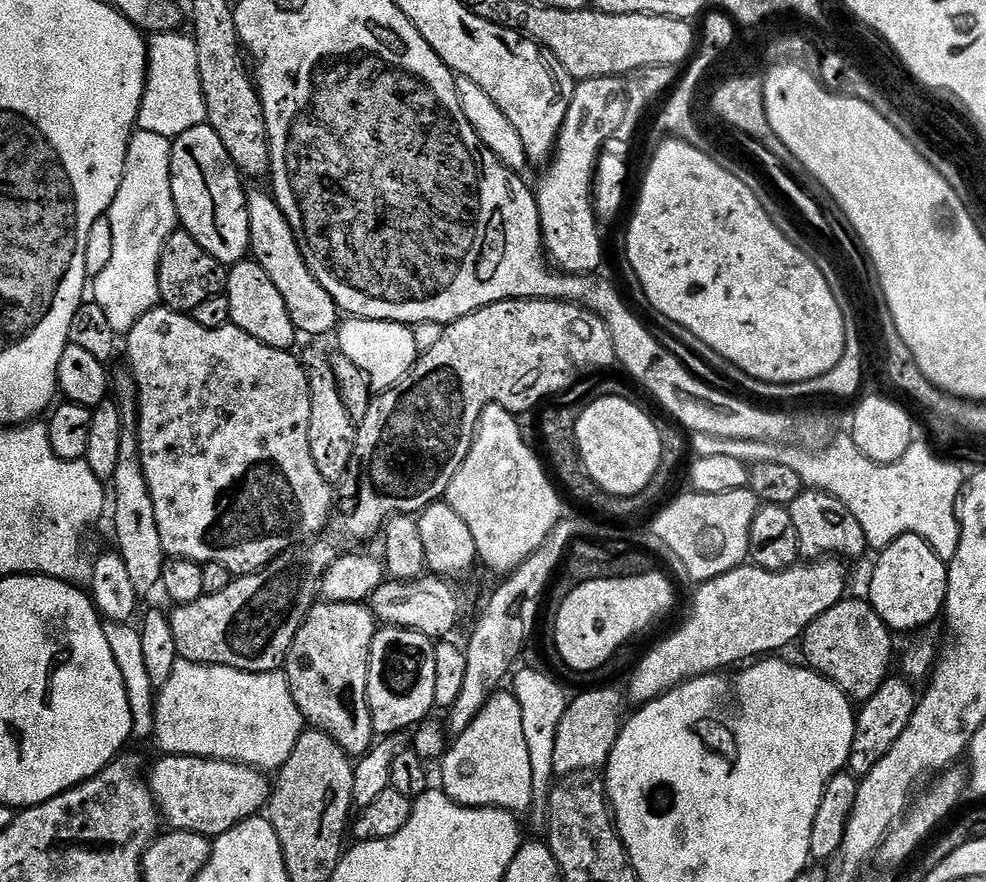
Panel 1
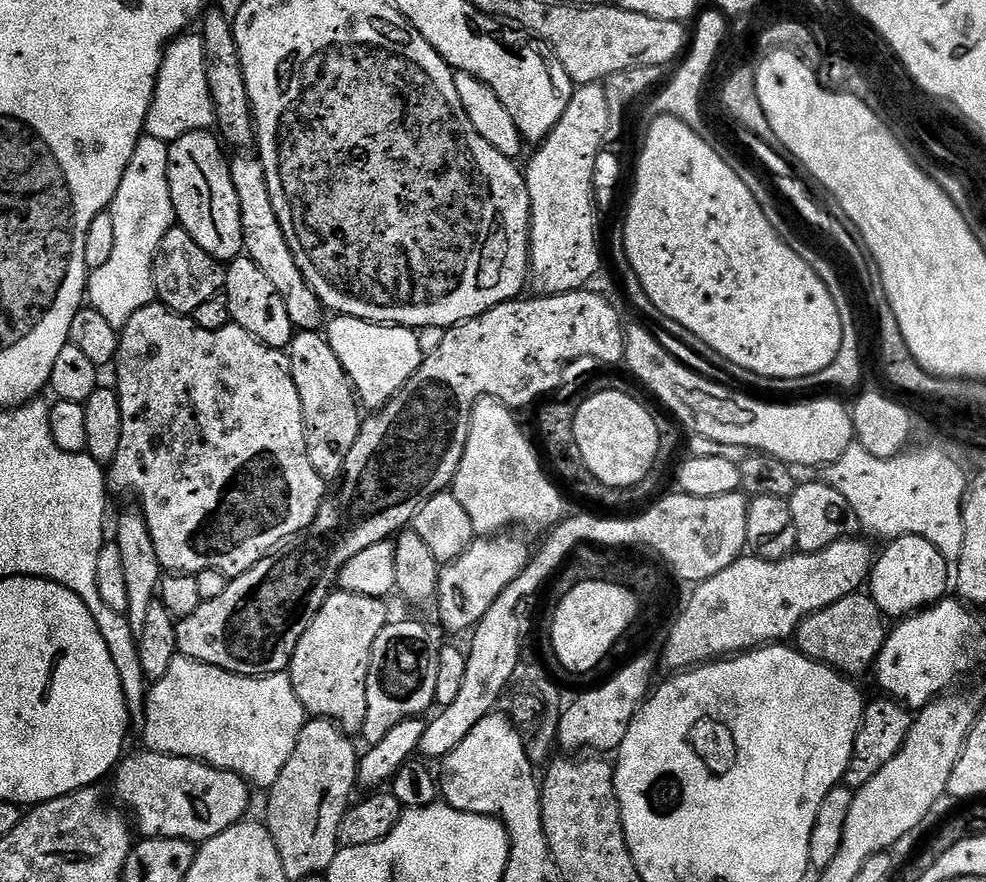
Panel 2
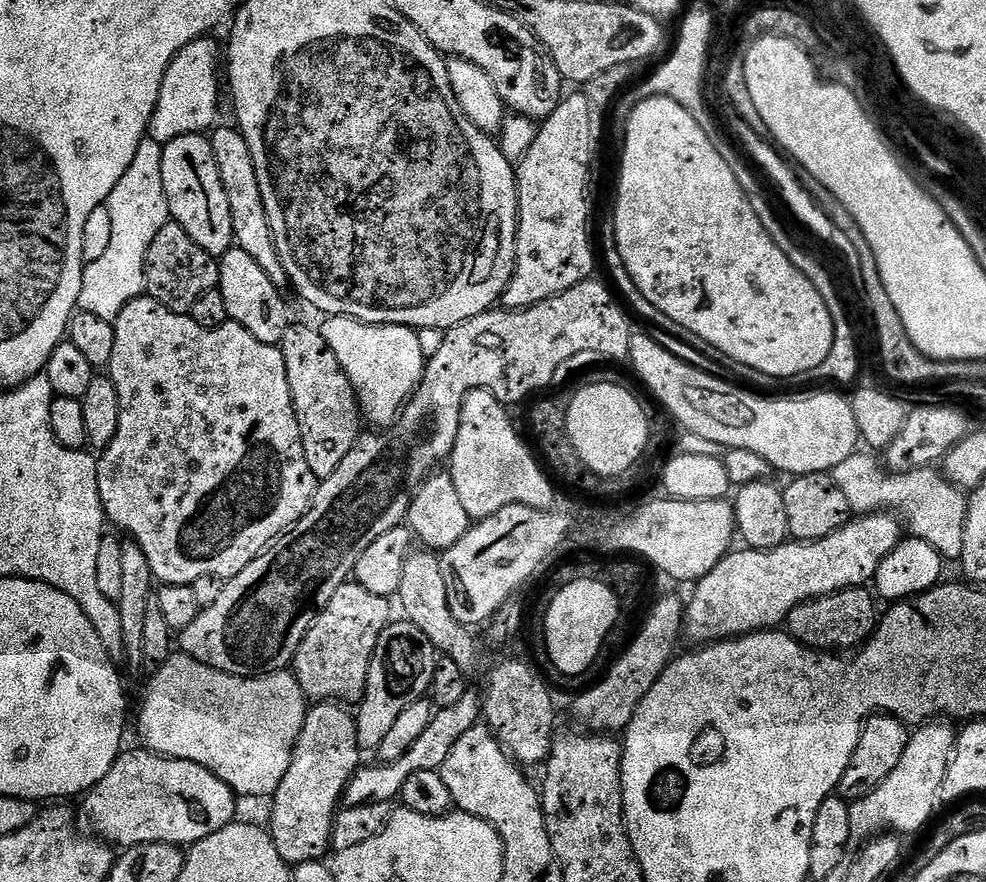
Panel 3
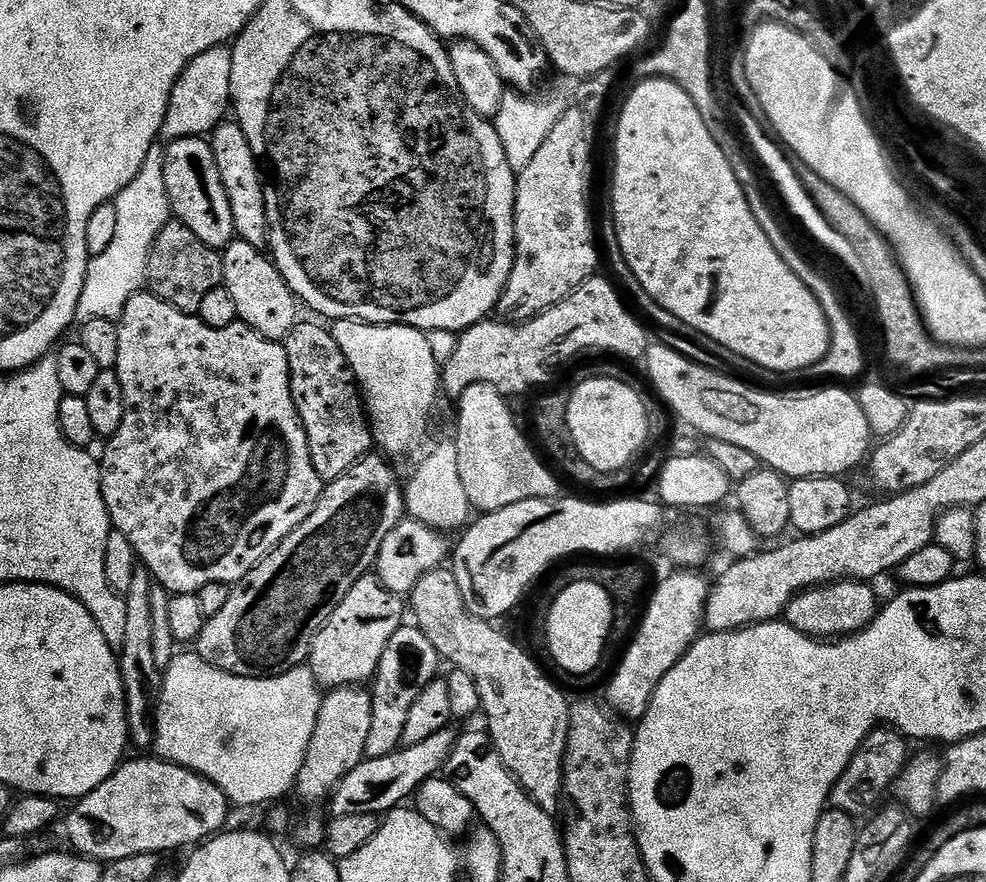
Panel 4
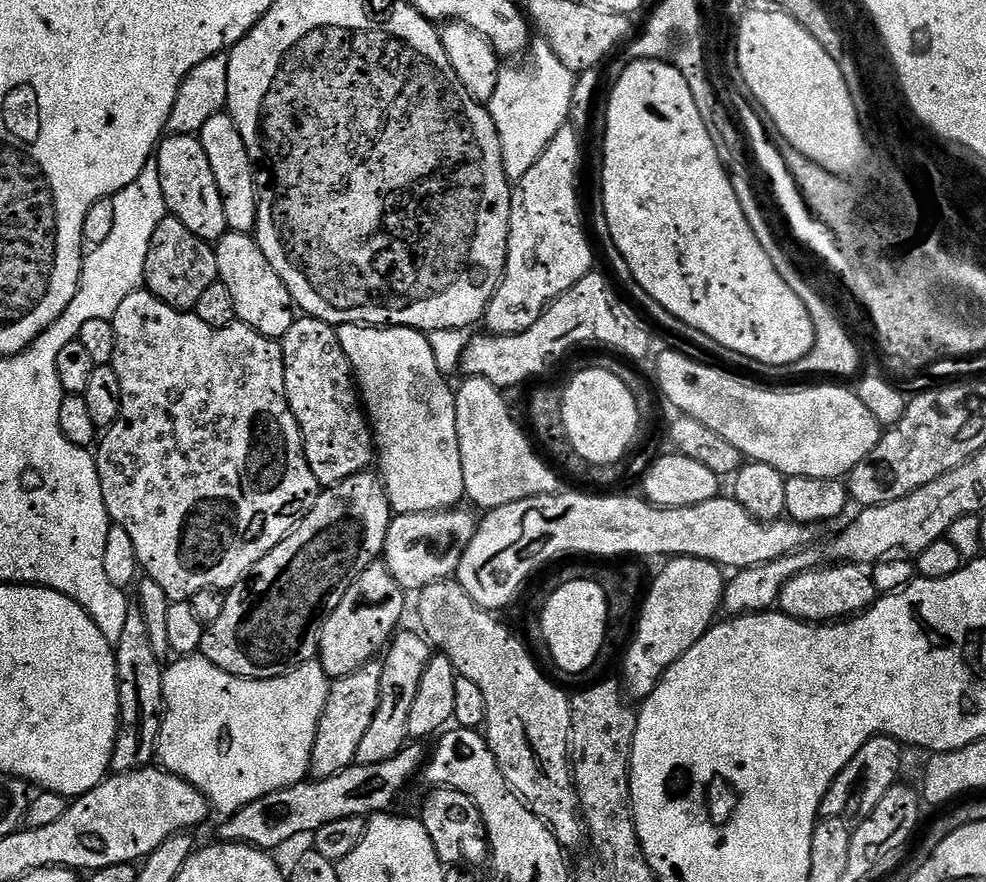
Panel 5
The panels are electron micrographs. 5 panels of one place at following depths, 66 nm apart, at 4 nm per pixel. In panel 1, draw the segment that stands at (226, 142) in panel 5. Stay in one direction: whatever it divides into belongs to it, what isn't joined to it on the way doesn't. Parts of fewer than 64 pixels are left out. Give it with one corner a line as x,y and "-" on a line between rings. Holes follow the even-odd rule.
264,192
247,193
248,217
250,218
251,259
255,260
266,274
270,274
270,282
278,286
278,294
282,294
282,302
286,302
286,310
290,314
290,322
294,322
297,333
308,336
328,336
337,331
338,309
334,298
322,290
318,278
306,266
302,258
302,250
296,244
294,230
290,222
286,222
286,214
276,204
276,197

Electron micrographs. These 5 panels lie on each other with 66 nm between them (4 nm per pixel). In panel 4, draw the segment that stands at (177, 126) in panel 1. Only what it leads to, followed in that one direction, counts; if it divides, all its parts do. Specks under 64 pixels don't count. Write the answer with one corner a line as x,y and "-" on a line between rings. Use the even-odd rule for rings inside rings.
228,46
211,48
184,67
184,73
176,79
174,90
166,110
166,118
160,127
160,136
165,141
204,138
217,124
225,119
224,111
229,111
232,91
230,90
230,66
232,49

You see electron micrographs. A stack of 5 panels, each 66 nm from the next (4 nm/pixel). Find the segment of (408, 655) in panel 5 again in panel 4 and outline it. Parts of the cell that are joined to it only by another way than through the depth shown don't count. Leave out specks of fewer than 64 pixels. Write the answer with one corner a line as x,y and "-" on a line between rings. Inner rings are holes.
401,626
386,642
386,650
382,650
382,658
378,662
378,670
370,684
372,693
372,717
370,718
370,734
366,734
364,755
367,759
382,758
401,747
402,730
406,726
406,714
410,714
410,706
422,694
424,687
437,677
442,667
440,656
430,646
430,638
422,634
415,626

